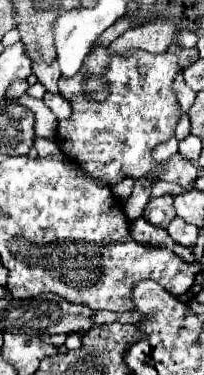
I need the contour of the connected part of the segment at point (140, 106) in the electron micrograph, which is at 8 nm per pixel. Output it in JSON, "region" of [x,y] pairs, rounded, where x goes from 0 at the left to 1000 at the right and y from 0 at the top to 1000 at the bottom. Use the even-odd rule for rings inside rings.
{"region":[[[510,125],[461,131],[422,157],[392,189],[324,211],[294,211],[294,253],[353,280],[353,307],[284,328],[275,381],[304,397],[304,408],[382,435],[412,456],[441,467],[471,467],[490,483],[529,493],[569,493],[608,483],[608,472],[637,472],[657,483],[686,477],[745,477],[784,483],[775,472],[735,472],[784,435],[755,429],[745,403],[765,387],[824,376],[853,365],[853,339],[882,317],[882,275],[853,248],[853,211],[882,195],[873,152],[804,141],[804,147],[745,147],[706,136],[657,136],[637,147],[539,147]]]}

